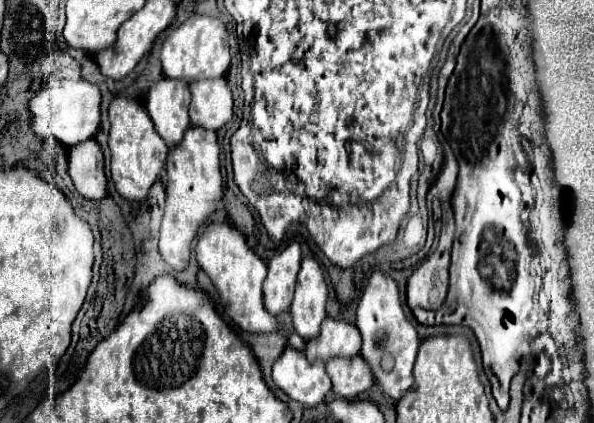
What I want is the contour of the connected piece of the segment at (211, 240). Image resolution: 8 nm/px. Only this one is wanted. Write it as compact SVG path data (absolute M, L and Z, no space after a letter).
M213 223L199 237L197 247L197 263L209 275L213 285L219 291L219 297L225 305L225 313L243 329L251 333L269 333L277 327L273 317L263 307L261 285L267 275L267 265L249 249L241 231L227 223Z

